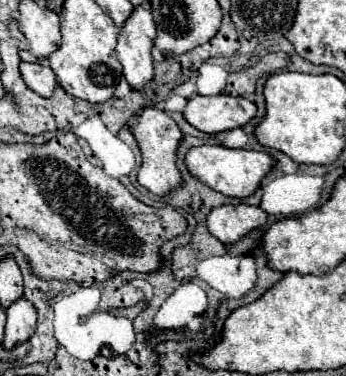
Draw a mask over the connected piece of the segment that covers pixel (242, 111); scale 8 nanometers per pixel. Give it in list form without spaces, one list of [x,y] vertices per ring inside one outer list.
[[[195,95],[183,111],[185,119],[203,133],[221,133],[243,127],[255,117],[255,113],[257,107],[253,101],[233,95]]]

